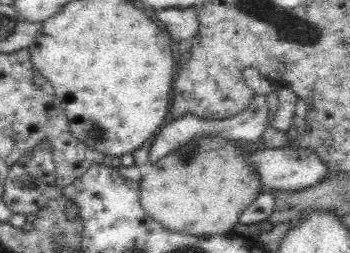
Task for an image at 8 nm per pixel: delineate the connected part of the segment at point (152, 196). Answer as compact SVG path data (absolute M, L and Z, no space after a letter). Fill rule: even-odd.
M200 138L188 146L172 152L148 165L138 181L140 205L144 213L168 230L186 235L202 236L224 234L238 227L238 218L243 210L260 194L260 179L252 165L244 163L243 152L236 148L234 141L224 138Z

